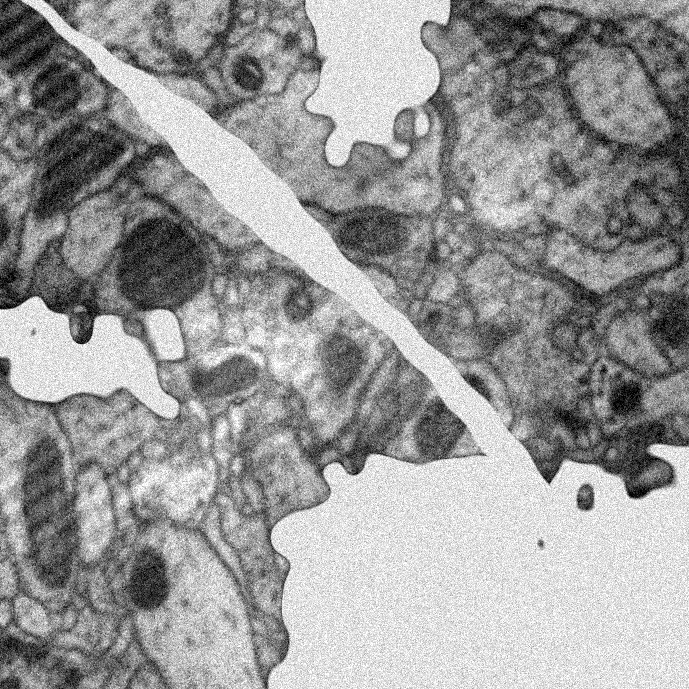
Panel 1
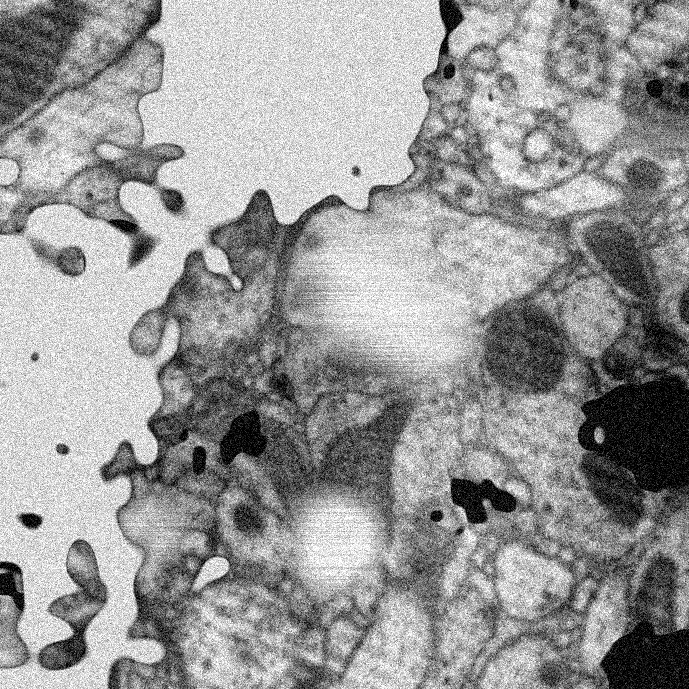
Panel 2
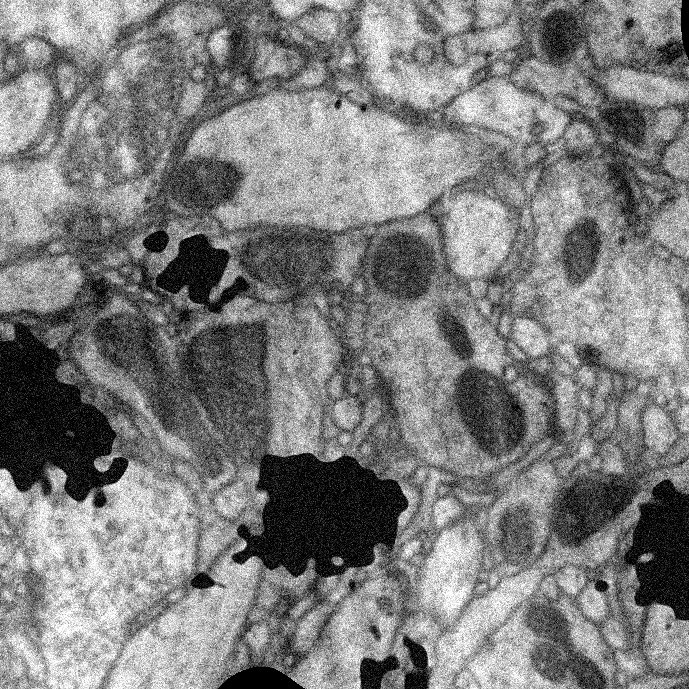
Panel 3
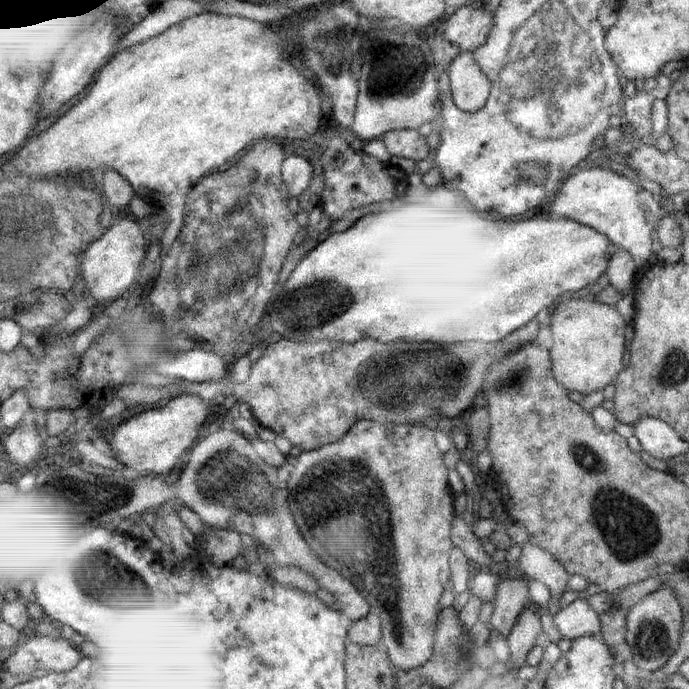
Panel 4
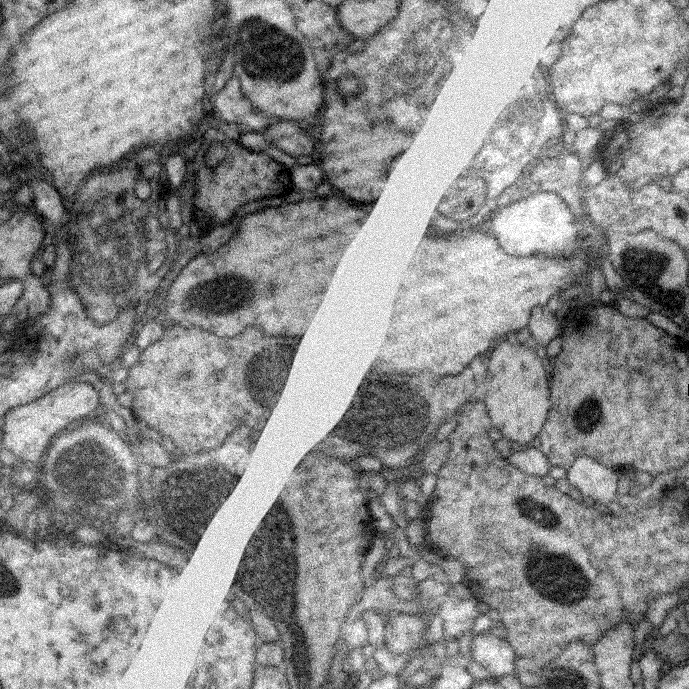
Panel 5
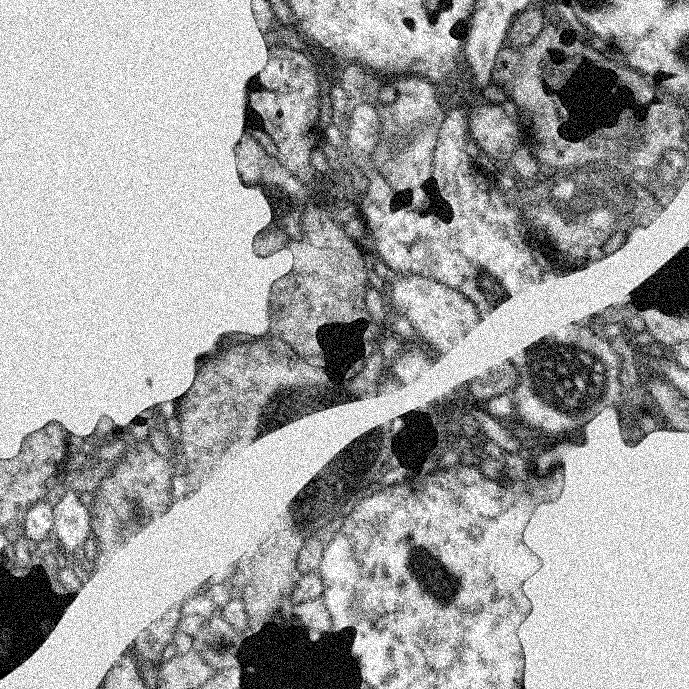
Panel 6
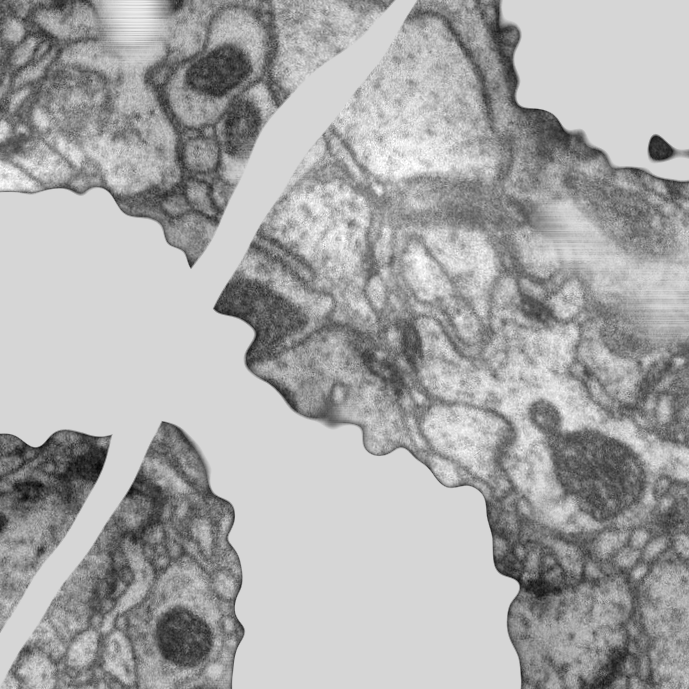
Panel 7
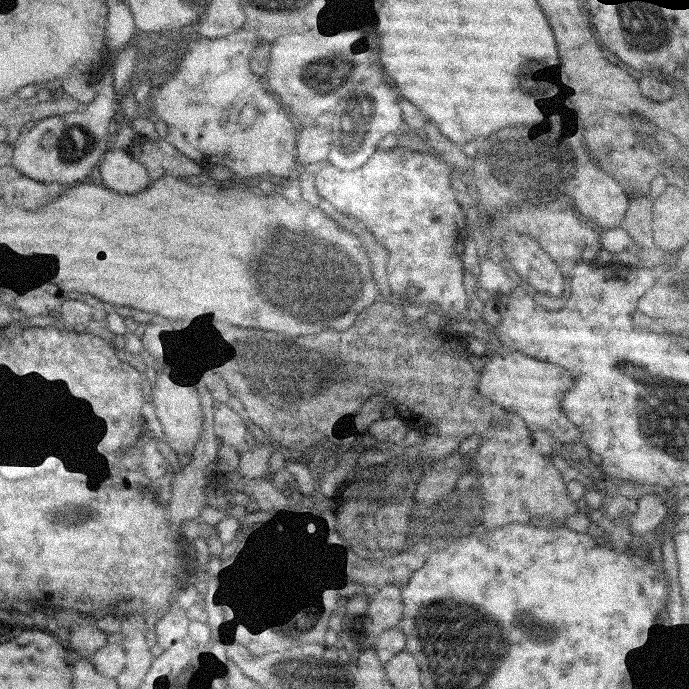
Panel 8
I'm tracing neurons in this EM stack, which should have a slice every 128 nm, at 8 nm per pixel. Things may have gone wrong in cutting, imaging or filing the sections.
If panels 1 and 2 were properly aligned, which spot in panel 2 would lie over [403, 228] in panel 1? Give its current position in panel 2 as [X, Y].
[315, 354]

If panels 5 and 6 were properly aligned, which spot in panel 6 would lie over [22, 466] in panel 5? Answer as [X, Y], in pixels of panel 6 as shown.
[504, 406]

